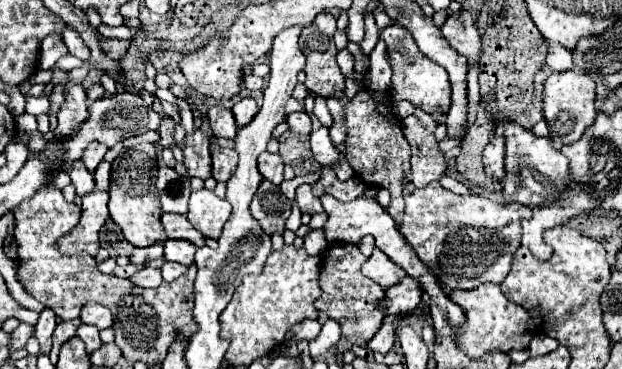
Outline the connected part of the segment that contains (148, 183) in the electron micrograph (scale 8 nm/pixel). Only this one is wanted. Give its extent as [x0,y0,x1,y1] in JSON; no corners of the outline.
[109,142,167,246]

